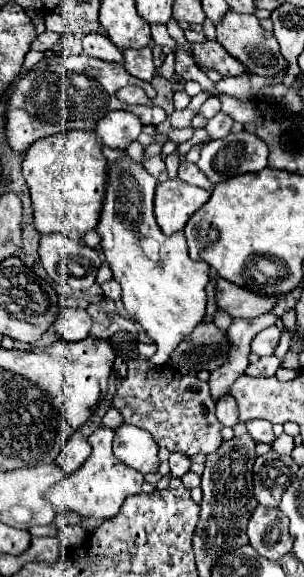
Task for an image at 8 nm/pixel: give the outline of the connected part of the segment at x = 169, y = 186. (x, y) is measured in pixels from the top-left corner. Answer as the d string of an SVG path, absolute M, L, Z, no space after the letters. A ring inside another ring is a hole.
M179 178L161 182L155 194L155 218L161 232L173 234L183 230L187 220L209 200L209 196L209 190L191 186Z

